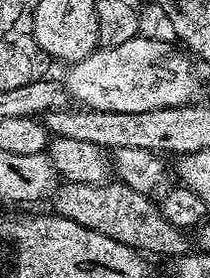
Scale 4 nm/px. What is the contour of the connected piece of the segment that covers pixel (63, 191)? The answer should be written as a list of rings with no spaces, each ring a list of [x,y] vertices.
[[[63,182],[58,185],[55,196],[54,215],[64,216],[77,226],[85,226],[89,230],[97,230],[97,234],[105,234],[117,242],[125,242],[125,246],[135,248],[138,252],[155,256],[174,258],[192,251],[193,244],[187,241],[188,233],[184,229],[173,226],[163,216],[158,203],[150,195],[133,190],[118,182],[106,184],[72,184]]]

